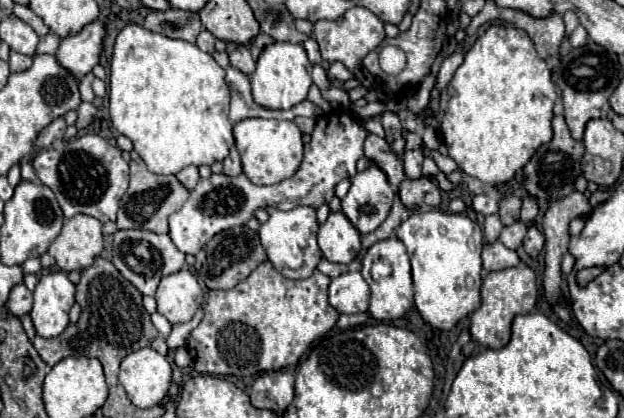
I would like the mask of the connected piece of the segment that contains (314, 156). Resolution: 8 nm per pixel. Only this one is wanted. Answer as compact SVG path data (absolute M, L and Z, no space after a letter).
M333 109L323 115L315 123L315 131L311 135L311 143L305 145L305 157L297 169L297 173L277 185L257 187L245 175L227 177L227 175L211 175L209 179L201 179L197 187L189 193L185 205L169 217L169 237L175 247L183 253L197 255L213 235L235 227L245 225L255 217L257 209L281 209L289 211L297 205L307 205L317 209L323 203L329 203L335 193L333 187L345 179L355 175L355 165L363 157L363 143L369 131L365 123L377 117L357 117L345 109Z

